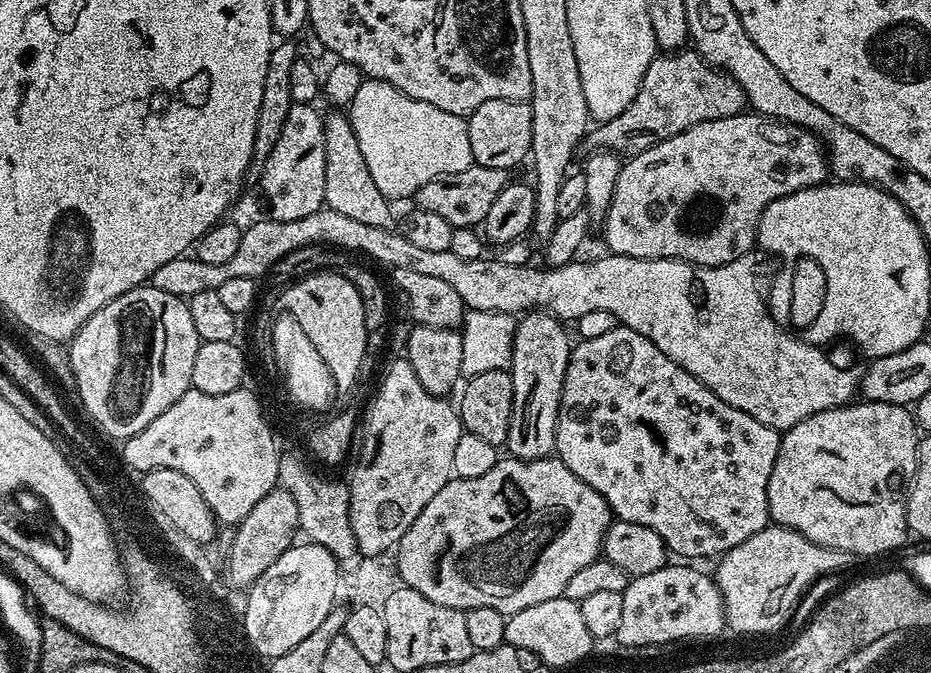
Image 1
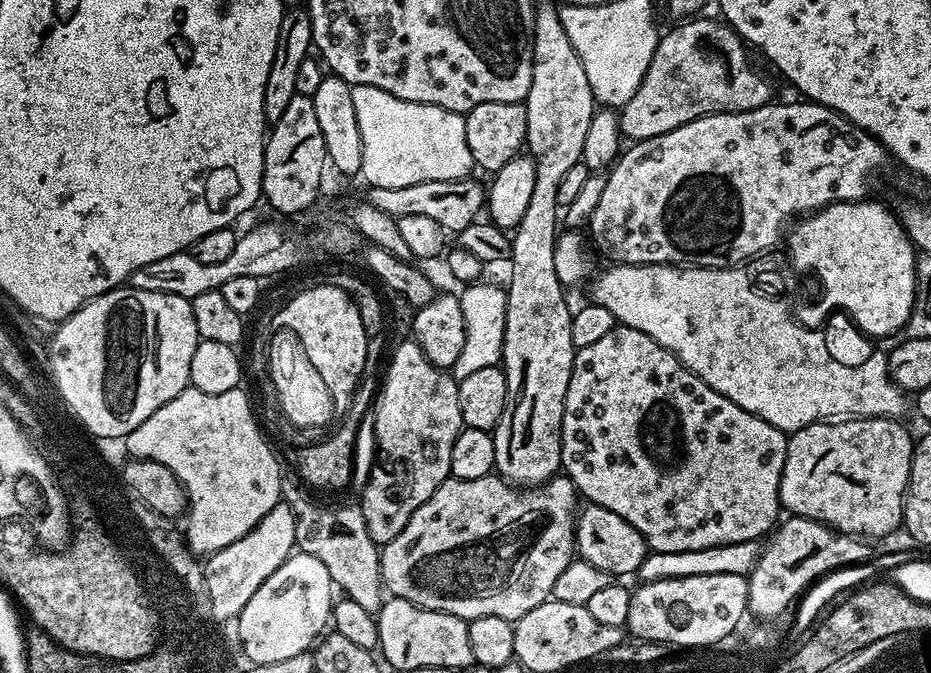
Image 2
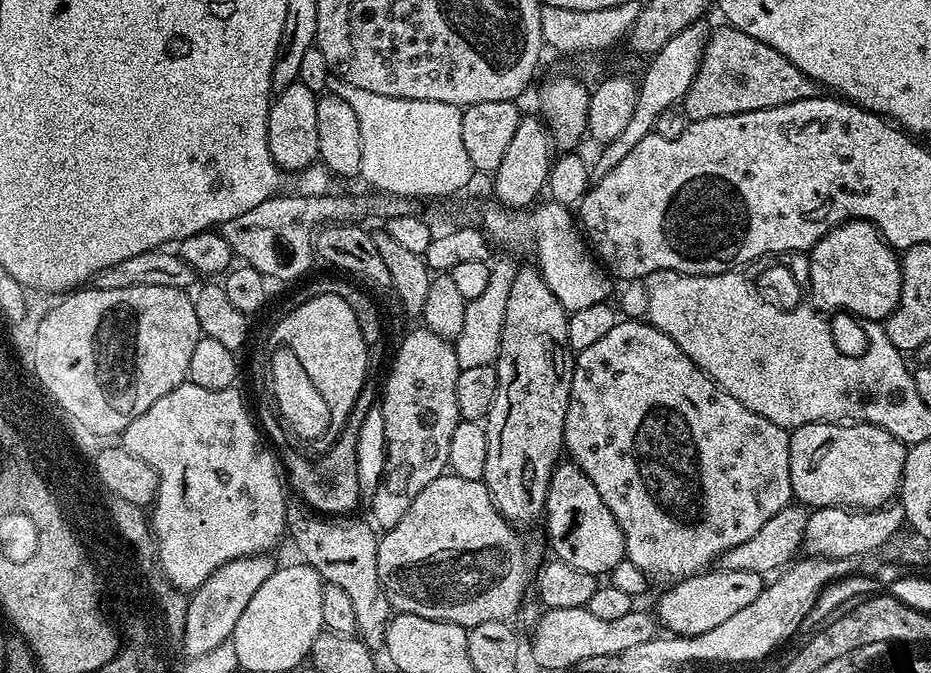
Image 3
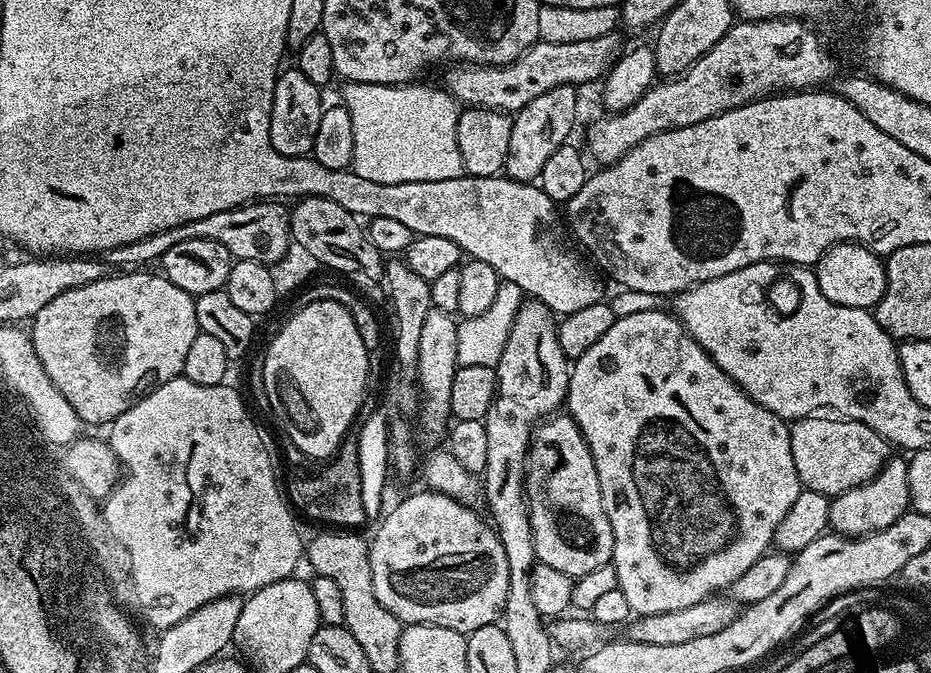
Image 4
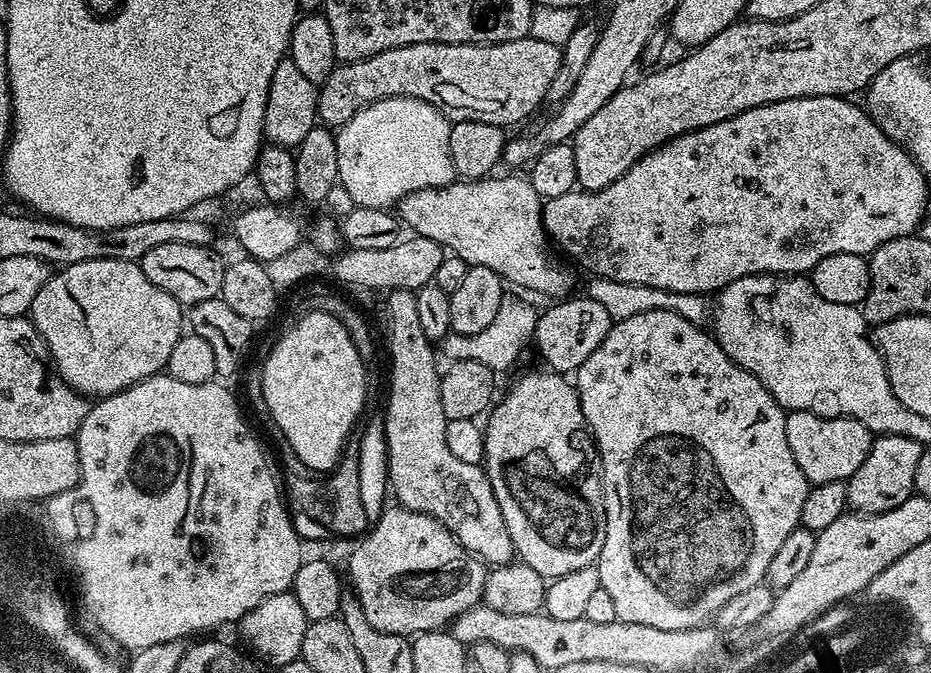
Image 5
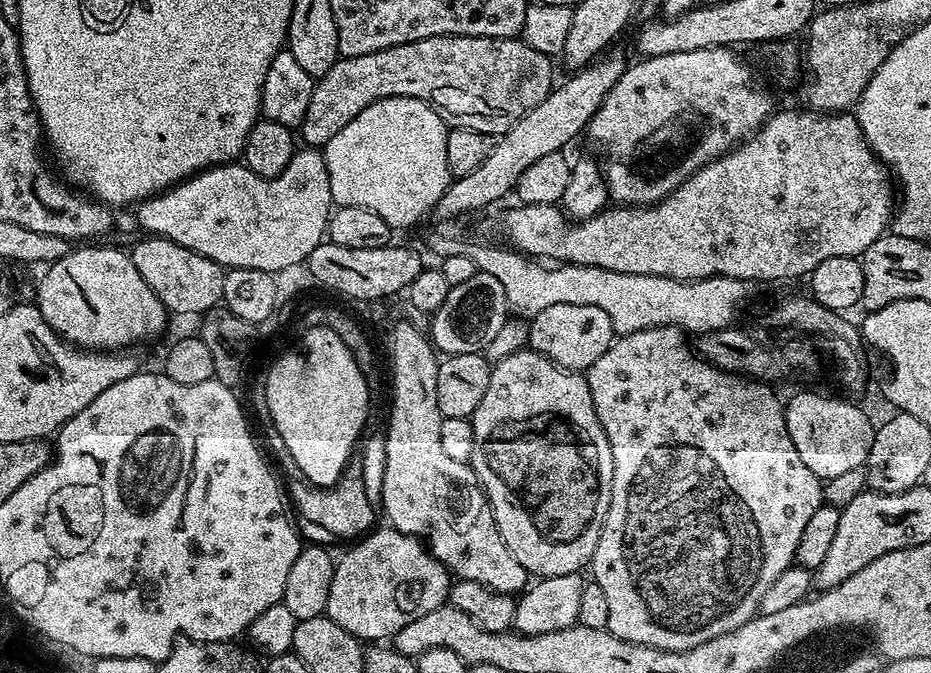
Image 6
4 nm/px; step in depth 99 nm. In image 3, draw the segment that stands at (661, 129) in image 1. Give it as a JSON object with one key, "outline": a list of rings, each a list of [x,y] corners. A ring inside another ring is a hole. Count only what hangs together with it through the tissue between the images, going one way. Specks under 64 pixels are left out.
{"outline":[[[731,26],[711,29],[704,45],[704,56],[694,82],[684,95],[682,109],[689,121],[733,116],[750,110],[770,110],[774,106],[786,106],[790,102],[802,102],[806,98],[821,95],[822,89],[794,62],[790,62],[778,50],[742,34]]]}

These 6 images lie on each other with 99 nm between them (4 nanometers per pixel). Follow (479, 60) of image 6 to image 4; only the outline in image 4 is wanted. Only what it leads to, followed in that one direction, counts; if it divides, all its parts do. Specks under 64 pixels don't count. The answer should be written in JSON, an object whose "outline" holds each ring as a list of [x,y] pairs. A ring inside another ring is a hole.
{"outline":[[[611,32],[602,38],[590,38],[586,42],[546,42],[540,40],[531,44],[520,57],[509,64],[449,67],[452,69],[445,74],[442,87],[461,105],[515,114],[522,110],[522,106],[526,106],[526,102],[534,102],[534,98],[539,98],[541,94],[546,94],[563,84],[583,86],[583,84],[592,84],[597,79],[596,84],[597,81],[607,75],[613,64],[622,55],[622,47],[620,48],[618,37],[619,35],[616,32]]]}

